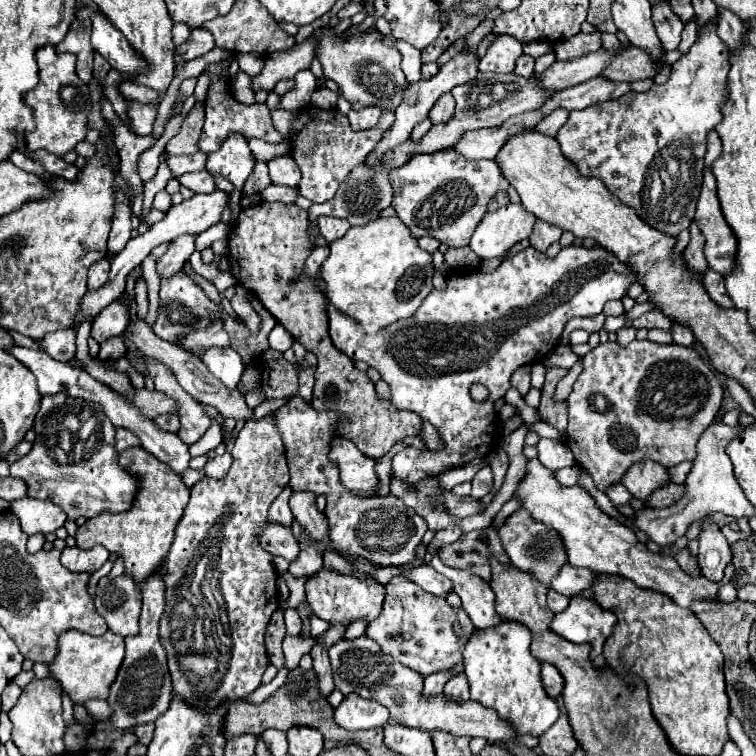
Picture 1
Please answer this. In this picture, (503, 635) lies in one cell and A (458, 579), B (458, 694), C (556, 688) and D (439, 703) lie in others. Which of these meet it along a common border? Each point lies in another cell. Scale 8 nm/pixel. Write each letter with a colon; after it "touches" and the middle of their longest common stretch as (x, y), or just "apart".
A: touches (486, 627)
B: touches (468, 684)
C: touches (543, 684)
D: touches (496, 713)

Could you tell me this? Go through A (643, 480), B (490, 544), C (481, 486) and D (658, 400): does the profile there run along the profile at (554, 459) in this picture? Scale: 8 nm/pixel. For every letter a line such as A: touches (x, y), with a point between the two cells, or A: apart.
A: apart
B: apart
C: apart
D: touches (571, 451)

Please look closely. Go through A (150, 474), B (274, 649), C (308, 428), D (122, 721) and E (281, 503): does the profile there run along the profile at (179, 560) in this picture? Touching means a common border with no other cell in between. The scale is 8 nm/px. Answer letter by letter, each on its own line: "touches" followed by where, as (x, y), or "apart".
A: touches (176, 528)
B: touches (265, 635)
C: touches (283, 446)
D: touches (159, 633)
E: touches (273, 499)

